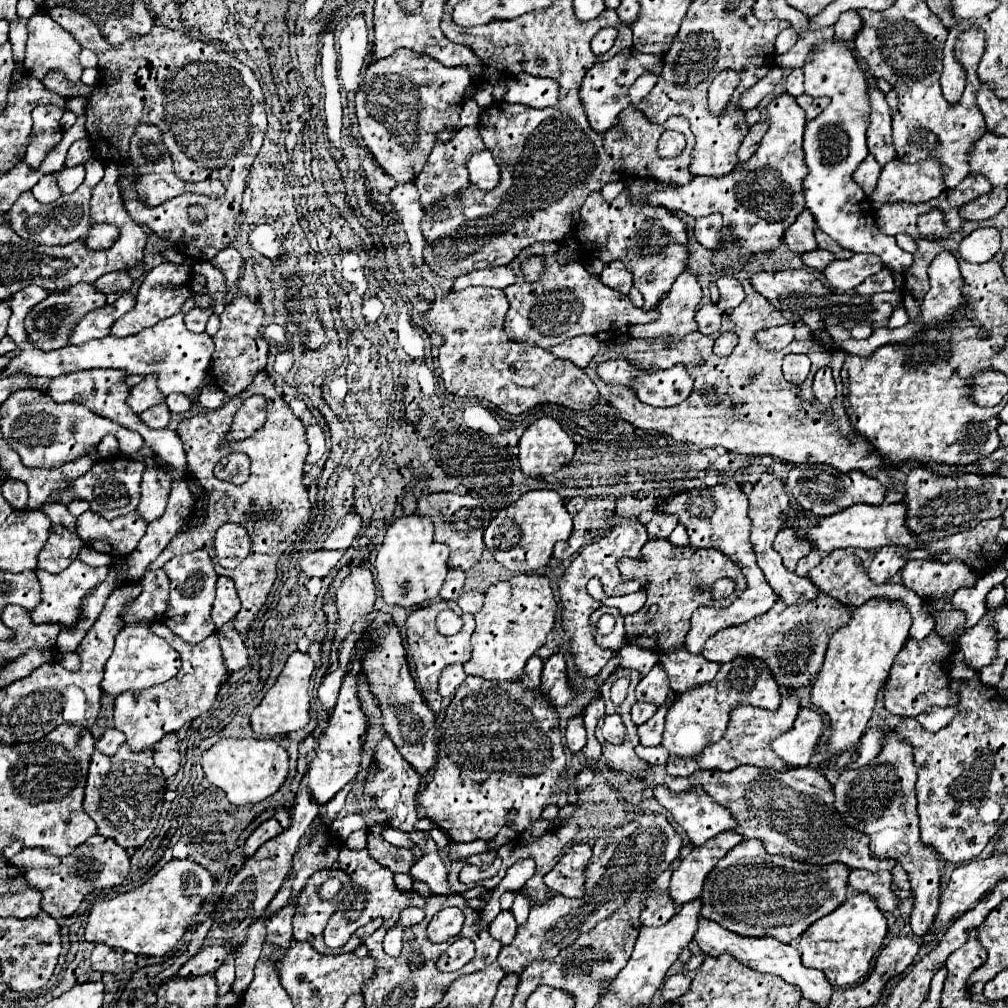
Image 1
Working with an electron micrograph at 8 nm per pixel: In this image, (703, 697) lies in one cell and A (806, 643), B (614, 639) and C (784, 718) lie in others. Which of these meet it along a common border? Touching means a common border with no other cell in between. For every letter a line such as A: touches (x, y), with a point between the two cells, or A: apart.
A: touches (760, 660)
B: apart
C: touches (727, 725)

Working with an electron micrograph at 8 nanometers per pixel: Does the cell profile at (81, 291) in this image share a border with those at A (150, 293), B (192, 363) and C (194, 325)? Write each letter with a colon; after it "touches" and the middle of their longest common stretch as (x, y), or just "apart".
A: apart
B: touches (27, 334)
C: apart

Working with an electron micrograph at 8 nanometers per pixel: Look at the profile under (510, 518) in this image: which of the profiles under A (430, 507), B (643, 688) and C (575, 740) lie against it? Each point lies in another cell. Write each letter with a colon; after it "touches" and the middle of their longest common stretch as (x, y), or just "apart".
A: touches (486, 528)
B: apart
C: apart

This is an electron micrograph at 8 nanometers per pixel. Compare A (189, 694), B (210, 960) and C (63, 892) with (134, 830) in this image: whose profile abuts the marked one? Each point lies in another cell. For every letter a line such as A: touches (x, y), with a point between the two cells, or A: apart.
A: touches (136, 752)
B: apart
C: touches (112, 840)

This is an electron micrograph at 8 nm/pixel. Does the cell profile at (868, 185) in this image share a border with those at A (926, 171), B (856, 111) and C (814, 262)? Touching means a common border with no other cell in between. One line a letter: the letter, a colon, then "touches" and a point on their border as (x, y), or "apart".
A: touches (876, 182)
B: touches (856, 181)
C: apart

